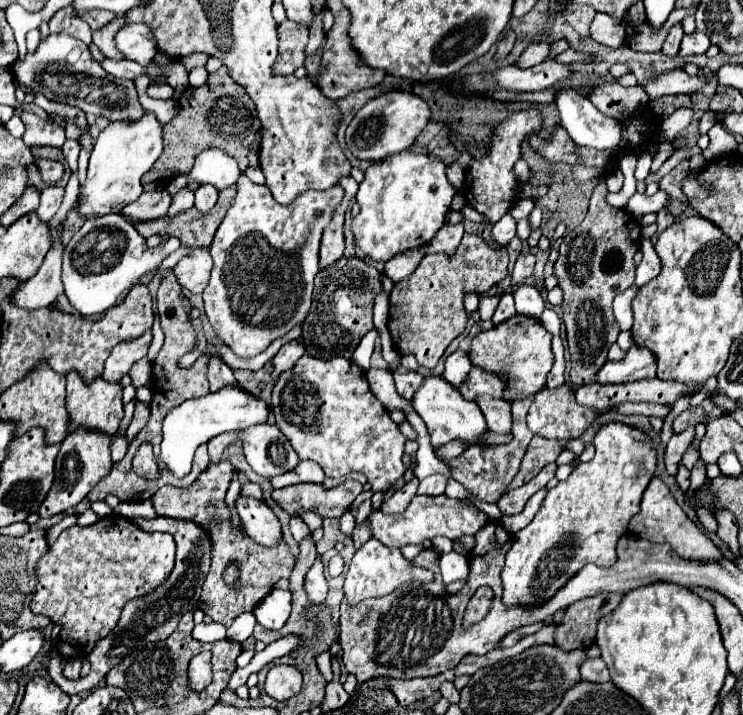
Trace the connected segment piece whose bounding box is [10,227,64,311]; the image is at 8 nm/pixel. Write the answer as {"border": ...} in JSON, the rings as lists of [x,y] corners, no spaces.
{"border":[[[58,227],[58,245],[48,251],[40,271],[26,283],[20,283],[12,293],[10,301],[12,305],[20,309],[42,309],[56,301],[56,297],[62,293],[62,281],[60,281],[60,267],[62,267],[62,251],[64,245],[60,241],[60,229]]]}

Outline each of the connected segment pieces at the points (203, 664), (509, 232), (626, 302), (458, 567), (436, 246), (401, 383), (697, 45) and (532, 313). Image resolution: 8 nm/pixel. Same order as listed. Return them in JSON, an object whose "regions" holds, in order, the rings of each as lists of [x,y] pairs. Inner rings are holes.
{"regions":[[[[204,651],[192,657],[188,665],[188,687],[200,691],[202,683],[208,685],[208,677],[212,677],[212,665],[210,665],[210,653]]],[[[508,213],[492,227],[492,233],[490,233],[492,241],[496,245],[500,245],[500,247],[506,247],[512,241],[514,235],[516,235],[516,221]]],[[[630,287],[620,295],[616,295],[613,301],[613,314],[622,331],[628,331],[632,327],[632,299],[636,297],[636,293],[638,293],[638,287]]],[[[450,551],[440,557],[440,569],[442,569],[442,579],[446,585],[452,581],[458,581],[458,579],[466,579],[470,573],[468,557],[458,555],[456,551]]],[[[462,223],[458,225],[444,225],[434,238],[424,245],[426,254],[444,253],[448,257],[454,257],[460,241],[464,235],[464,227]]],[[[398,367],[394,371],[394,381],[396,381],[396,391],[400,397],[411,400],[414,395],[414,383],[422,383],[422,377],[416,371],[406,371],[404,367]]],[[[694,31],[690,35],[684,35],[682,37],[682,43],[680,43],[680,53],[682,57],[688,57],[688,55],[700,55],[700,53],[706,53],[710,47],[710,39],[700,33],[700,31]]],[[[518,285],[518,289],[514,291],[514,301],[518,305],[516,313],[520,313],[520,315],[538,319],[544,311],[544,299],[542,299],[540,291],[532,285]]]]}

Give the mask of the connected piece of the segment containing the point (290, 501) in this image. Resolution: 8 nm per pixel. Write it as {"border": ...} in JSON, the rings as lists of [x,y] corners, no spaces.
{"border":[[[346,480],[330,491],[326,491],[322,485],[304,483],[276,489],[272,491],[272,499],[288,515],[310,511],[322,519],[340,519],[346,511],[352,509],[352,503],[362,491],[363,486],[354,480]]]}

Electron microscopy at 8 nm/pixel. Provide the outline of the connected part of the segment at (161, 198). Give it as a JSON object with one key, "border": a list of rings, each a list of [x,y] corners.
{"border":[[[158,189],[158,191],[152,191],[152,193],[142,193],[132,205],[126,205],[120,211],[120,215],[124,219],[128,219],[132,225],[136,225],[136,223],[144,223],[144,221],[164,217],[170,203],[172,203],[172,197],[168,195],[168,191]]]}

